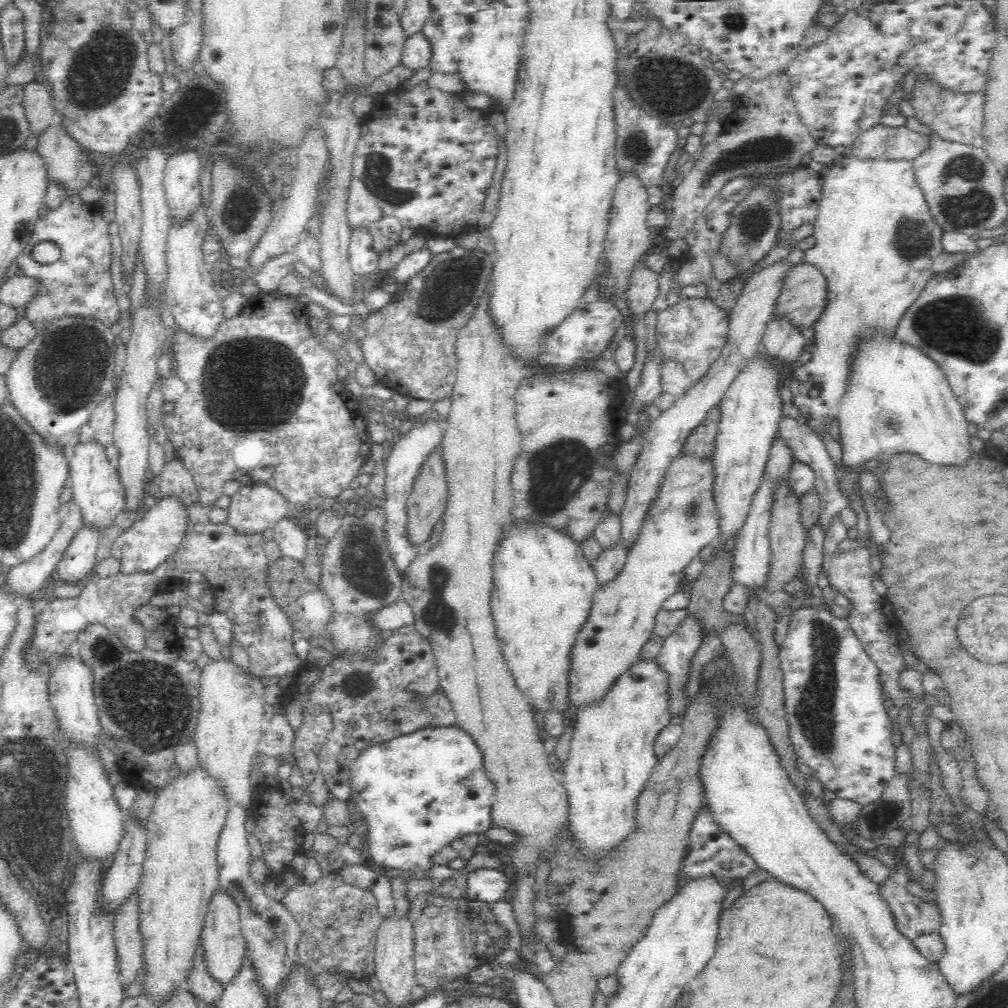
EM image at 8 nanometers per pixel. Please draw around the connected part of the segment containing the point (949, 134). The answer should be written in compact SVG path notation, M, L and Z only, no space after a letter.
M916 82L912 107L916 110L919 122L938 131L940 138L961 143L977 143L980 138L985 120L986 91L984 89L975 93L964 94L960 97L951 90L940 90L932 87L934 83Z

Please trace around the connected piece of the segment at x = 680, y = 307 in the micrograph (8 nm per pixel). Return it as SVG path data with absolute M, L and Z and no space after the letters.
M683 296L666 310L657 311L655 325L658 351L664 359L682 365L689 386L702 380L723 351L729 333L729 314L712 299Z

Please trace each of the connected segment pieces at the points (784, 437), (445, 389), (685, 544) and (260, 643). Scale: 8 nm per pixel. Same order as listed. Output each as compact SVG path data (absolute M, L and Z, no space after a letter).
M783 416L778 423L777 438L779 438L791 450L792 456L796 461L802 461L804 464L810 466L815 474L816 491L820 495L820 510L819 521L825 529L830 524L830 520L834 515L839 514L842 509L848 507L846 497L840 491L838 473L835 463L830 459L820 434L816 433L808 423L798 421L798 418L792 416Z
M456 244L452 250L433 255L424 272L420 272L406 282L404 290L386 304L368 315L360 324L367 334L360 340L352 333L350 326L342 334L332 330L331 338L340 336L354 342L363 352L365 364L373 370L377 382L396 393L409 398L438 401L450 397L457 377L457 358L455 342L458 331L466 326L477 305L477 298L485 291L493 271L493 255L480 248L465 249Z
M688 450L678 453L666 467L658 485L657 493L651 500L646 514L642 518L642 528L638 532L630 550L627 550L626 562L622 565L615 578L598 585L592 597L592 604L582 623L581 629L575 634L570 648L570 662L567 672L569 682L568 700L570 708L575 708L592 699L600 698L610 688L616 677L624 672L637 659L642 646L650 638L655 620L662 602L679 591L684 580L686 566L700 555L702 548L715 543L722 534L722 518L714 498L714 450L707 455L698 457Z
M177 459L170 460L162 470L154 476L148 477L145 492L154 495L156 498L164 495L174 494L178 499L185 502L189 513L188 527L185 536L178 550L174 552L160 566L151 570L152 572L135 573L132 575L123 574L122 572L112 576L98 576L91 574L84 582L80 584L82 592L75 598L53 599L43 608L38 616L38 626L34 630L33 642L29 651L31 658L31 666L38 666L39 658L47 658L51 660L58 655L66 654L70 648L75 647L78 643L76 640L80 629L92 623L104 625L109 631L110 636L119 638L122 647L129 653L140 653L146 649L146 627L138 620L134 620L134 612L136 608L144 603L148 603L153 596L169 591L177 586L186 574L191 571L199 572L204 576L203 582L208 591L214 596L214 610L225 614L233 624L233 634L238 637L240 644L246 648L250 659L250 669L252 673L266 678L284 676L284 674L298 673L307 662L303 662L303 658L296 653L294 645L294 632L290 619L286 613L281 610L277 602L272 599L268 585L266 585L266 567L270 562L264 553L264 536L263 533L238 533L234 526L229 523L210 522L209 511L201 505L198 487L194 482L194 477L182 466Z

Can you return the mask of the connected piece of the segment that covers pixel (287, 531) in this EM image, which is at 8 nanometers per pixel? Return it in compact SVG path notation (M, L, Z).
M291 515L285 516L271 528L272 539L278 544L282 556L302 563L307 555L306 537L295 524Z

